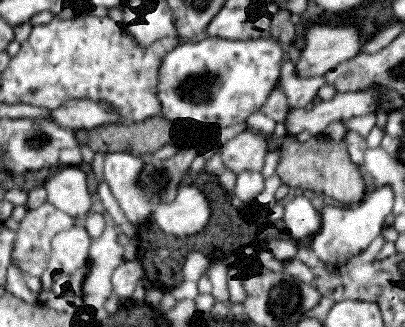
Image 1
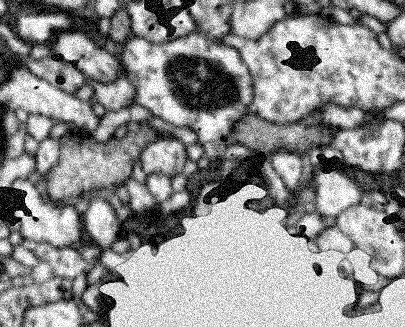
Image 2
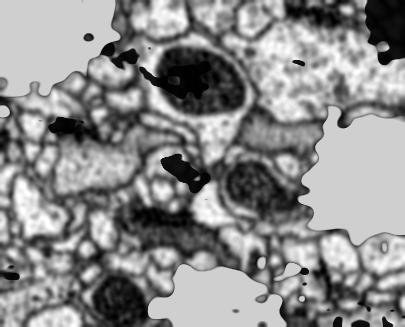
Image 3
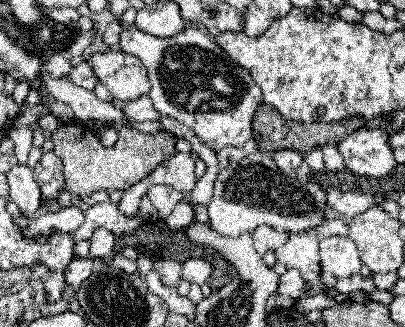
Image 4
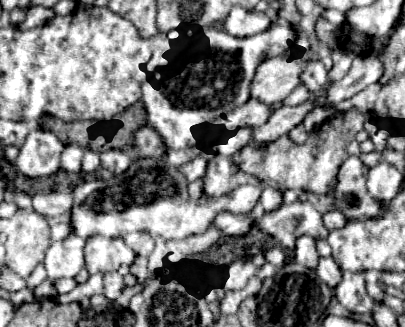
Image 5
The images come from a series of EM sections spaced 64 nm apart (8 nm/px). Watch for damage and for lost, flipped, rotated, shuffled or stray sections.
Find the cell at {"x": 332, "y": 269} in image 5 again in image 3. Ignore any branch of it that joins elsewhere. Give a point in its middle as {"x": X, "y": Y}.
{"x": 89, "y": 275}

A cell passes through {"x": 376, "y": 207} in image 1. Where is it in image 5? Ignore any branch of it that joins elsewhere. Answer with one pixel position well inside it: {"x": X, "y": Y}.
{"x": 384, "y": 181}

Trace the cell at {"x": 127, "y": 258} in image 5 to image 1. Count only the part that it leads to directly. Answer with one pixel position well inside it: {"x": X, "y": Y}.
{"x": 104, "y": 256}

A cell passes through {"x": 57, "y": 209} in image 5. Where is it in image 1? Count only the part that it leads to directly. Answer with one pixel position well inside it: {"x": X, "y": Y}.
{"x": 66, "y": 191}

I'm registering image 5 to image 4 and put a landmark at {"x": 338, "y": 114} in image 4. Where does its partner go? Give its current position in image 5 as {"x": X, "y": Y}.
{"x": 66, "y": 114}

